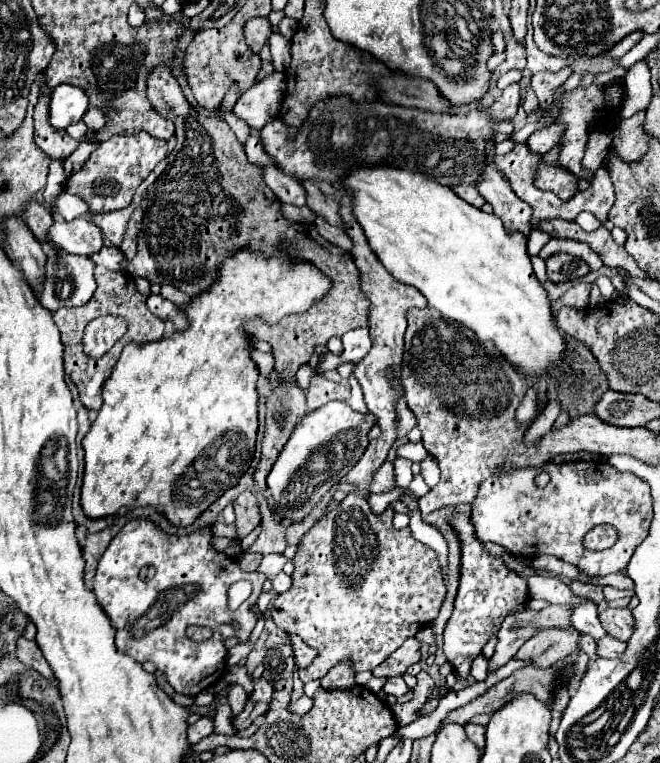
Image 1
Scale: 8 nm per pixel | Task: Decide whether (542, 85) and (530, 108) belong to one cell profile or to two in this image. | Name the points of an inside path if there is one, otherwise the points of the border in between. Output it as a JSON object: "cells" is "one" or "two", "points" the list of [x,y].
{"cells":"two","points":[[530,86],[538,98],[541,111]]}

